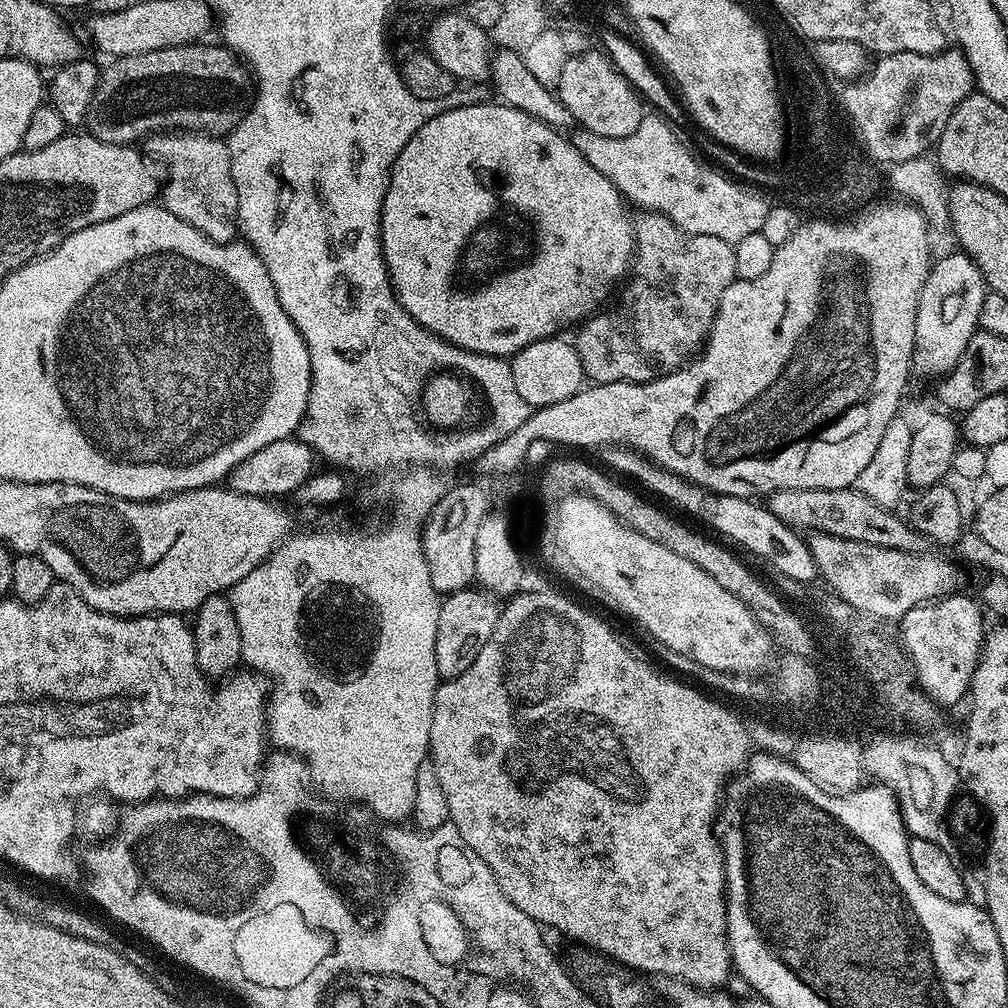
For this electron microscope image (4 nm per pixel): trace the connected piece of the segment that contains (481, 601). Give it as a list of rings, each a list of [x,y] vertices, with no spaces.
[[[472,586],[463,588],[461,592],[449,592],[441,599],[438,638],[434,638],[434,662],[441,681],[453,680],[458,674],[466,674],[466,670],[470,670],[482,646],[490,642],[490,634],[494,634],[501,611],[501,605],[489,593]]]

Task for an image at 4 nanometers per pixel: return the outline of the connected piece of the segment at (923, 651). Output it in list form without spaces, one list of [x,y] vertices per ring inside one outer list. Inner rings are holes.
[[[963,594],[941,596],[938,600],[914,606],[914,610],[907,612],[898,624],[904,641],[904,651],[908,653],[912,661],[912,669],[916,672],[917,684],[927,692],[928,699],[941,706],[956,704],[963,696],[965,699],[969,695],[972,687],[972,675],[984,647],[986,635],[984,616],[986,617],[986,612],[973,597],[972,600]]]

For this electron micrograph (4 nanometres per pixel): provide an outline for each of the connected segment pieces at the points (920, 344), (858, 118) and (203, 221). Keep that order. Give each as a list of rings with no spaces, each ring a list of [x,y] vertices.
[[[952,250],[949,256],[944,256],[935,261],[929,267],[926,282],[922,282],[922,290],[918,294],[918,310],[914,318],[914,350],[912,351],[913,373],[920,376],[936,376],[943,378],[948,371],[955,366],[958,358],[966,350],[970,338],[975,336],[980,323],[978,322],[978,310],[982,310],[982,298],[986,291],[984,275],[980,267],[972,261],[962,250]]]
[[[956,46],[932,56],[895,52],[877,60],[863,79],[841,87],[840,108],[848,115],[857,142],[881,165],[923,157],[950,122],[950,114],[974,91],[970,62]]]
[[[173,130],[147,137],[143,141],[142,148],[149,157],[151,157],[150,155],[161,156],[168,163],[168,181],[165,184],[163,181],[162,184],[163,207],[168,208],[170,214],[182,218],[182,222],[194,226],[194,230],[198,230],[206,238],[219,244],[233,243],[238,236],[240,219],[238,218],[238,190],[234,182],[234,174],[230,170],[230,154],[227,143],[223,139],[202,132]]]

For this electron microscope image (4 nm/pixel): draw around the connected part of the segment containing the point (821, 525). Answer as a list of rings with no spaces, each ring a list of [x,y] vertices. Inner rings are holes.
[[[855,487],[838,490],[778,490],[767,497],[766,507],[786,526],[795,528],[801,534],[821,532],[834,538],[846,538],[854,542],[866,542],[870,546],[882,546],[890,550],[927,553],[930,541],[918,530],[912,528],[891,508],[870,502]]]

